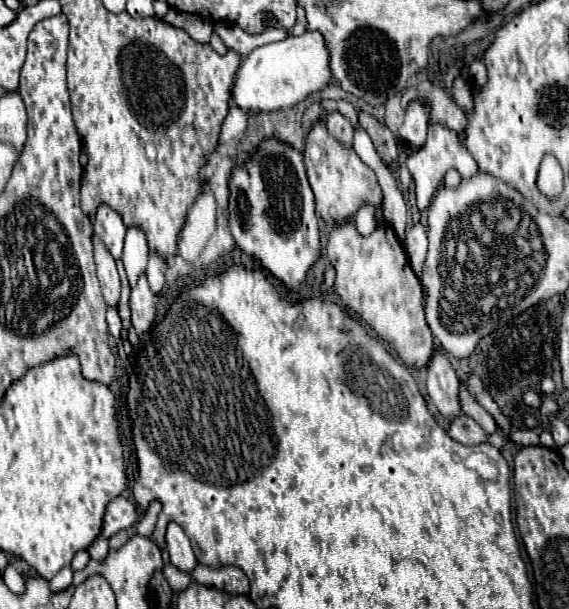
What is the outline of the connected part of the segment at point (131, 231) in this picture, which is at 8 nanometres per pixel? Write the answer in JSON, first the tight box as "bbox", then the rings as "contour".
{"bbox":[123,227,149,287],"contour":[[[129,227],[123,247],[123,267],[131,287],[137,285],[139,275],[145,271],[147,259],[149,259],[149,247],[145,243],[145,233],[139,227]]]}

